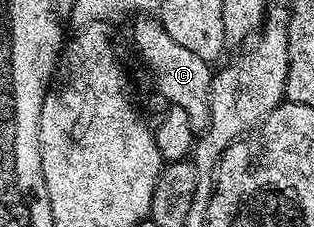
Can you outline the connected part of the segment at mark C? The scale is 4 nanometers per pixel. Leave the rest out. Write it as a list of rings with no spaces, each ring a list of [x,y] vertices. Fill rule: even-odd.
[[[137,17],[134,19],[137,20],[133,23],[133,39],[137,42],[142,57],[149,62],[149,67],[153,70],[153,79],[157,82],[162,97],[166,99],[164,102],[183,108],[187,112],[194,132],[204,131],[209,126],[211,113],[209,94],[213,88],[215,74],[214,68],[209,68],[212,67],[210,60],[198,57],[195,53],[190,53],[185,46],[178,45],[156,18]]]

